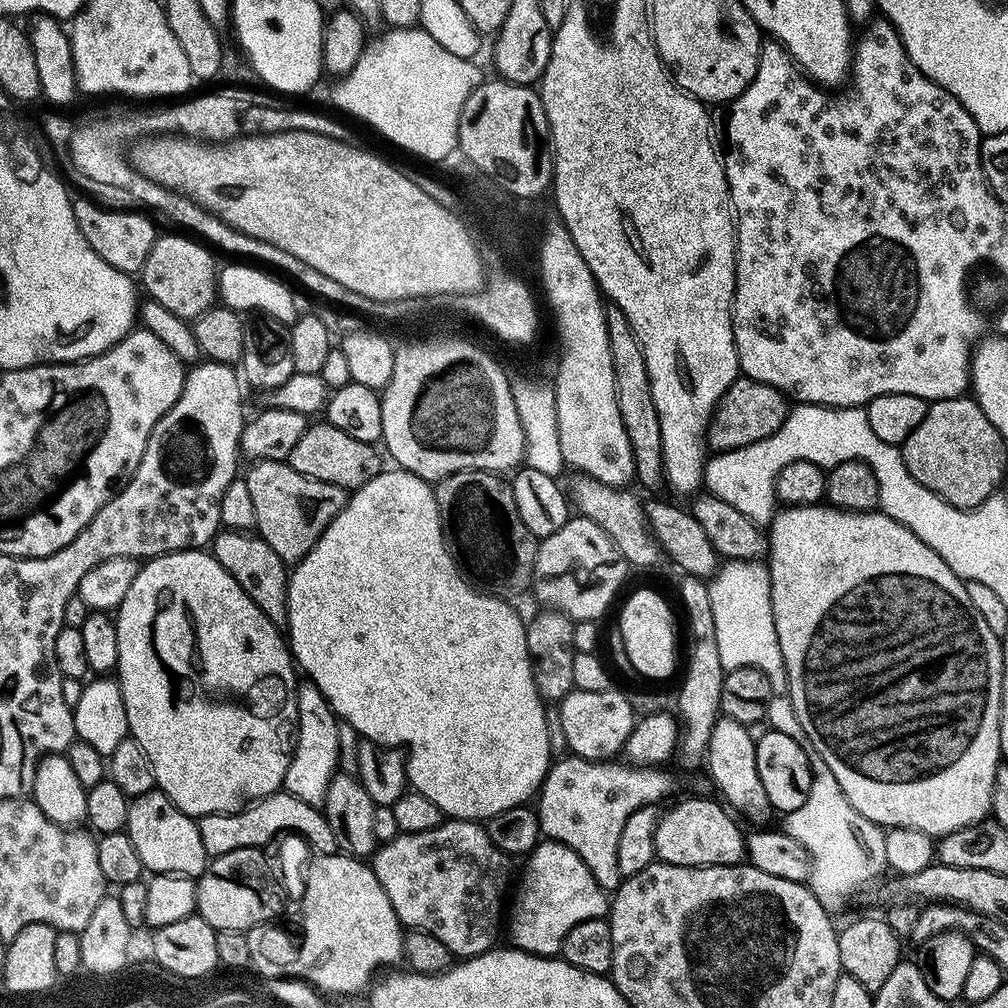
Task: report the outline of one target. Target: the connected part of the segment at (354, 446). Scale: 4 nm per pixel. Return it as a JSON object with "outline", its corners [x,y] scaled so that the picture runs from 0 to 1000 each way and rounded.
{"outline":[[[310,419],[300,435],[296,435],[292,446],[288,446],[284,459],[296,466],[296,470],[304,470],[304,474],[327,478],[342,486],[352,486],[363,482],[363,478],[367,478],[367,474],[371,474],[379,466],[376,447],[378,445],[373,440],[355,438],[355,435],[347,435],[343,427],[335,427],[335,423],[324,419]]]}

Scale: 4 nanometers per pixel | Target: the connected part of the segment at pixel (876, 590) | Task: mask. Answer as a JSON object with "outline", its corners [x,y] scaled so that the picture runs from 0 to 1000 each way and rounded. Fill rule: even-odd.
{"outline":[[[816,499],[775,503],[766,513],[764,523],[760,528],[762,533],[760,561],[766,578],[768,621],[771,623],[771,633],[775,639],[776,653],[778,654],[779,669],[781,671],[780,689],[786,694],[788,708],[791,709],[792,716],[796,718],[800,732],[805,738],[805,745],[807,747],[810,745],[813,749],[814,756],[819,760],[817,761],[819,766],[827,770],[831,780],[835,782],[835,788],[843,796],[843,800],[847,800],[847,804],[851,804],[851,808],[863,812],[863,815],[874,818],[881,823],[906,821],[909,824],[918,825],[919,828],[926,831],[941,829],[944,825],[963,822],[965,819],[971,818],[968,816],[976,809],[977,811],[981,809],[983,781],[986,777],[987,764],[994,757],[992,748],[992,689],[994,688],[994,673],[998,670],[998,663],[996,663],[996,647],[992,644],[993,632],[988,631],[986,625],[982,625],[982,621],[978,621],[978,617],[974,617],[974,609],[970,609],[970,605],[966,605],[966,597],[962,597],[959,578],[953,575],[951,571],[948,571],[946,565],[942,565],[942,562],[938,562],[938,558],[935,558],[933,551],[927,546],[923,546],[923,542],[919,542],[919,538],[915,538],[915,534],[907,531],[902,524],[895,522],[887,514],[877,511],[872,506],[857,508],[858,506],[842,506],[837,502],[822,502],[820,499],[817,499],[818,501]],[[912,762],[948,762],[948,770],[952,774],[901,774],[904,772],[905,766],[911,765]]]}

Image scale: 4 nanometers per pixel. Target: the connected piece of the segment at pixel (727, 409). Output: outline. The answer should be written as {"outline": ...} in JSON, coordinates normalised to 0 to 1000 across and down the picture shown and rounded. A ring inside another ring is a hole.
{"outline":[[[737,371],[720,387],[720,391],[710,400],[710,408],[702,421],[700,440],[707,449],[727,448],[745,440],[753,441],[764,435],[780,419],[784,408],[783,394],[760,379],[745,377]]]}

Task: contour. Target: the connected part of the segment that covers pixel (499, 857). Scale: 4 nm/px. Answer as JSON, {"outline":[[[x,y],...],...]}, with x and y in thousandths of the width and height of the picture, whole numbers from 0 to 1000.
{"outline":[[[451,812],[441,813],[439,817],[431,819],[431,823],[402,825],[390,833],[380,834],[367,850],[369,866],[375,871],[379,883],[383,883],[383,891],[387,891],[387,899],[391,899],[398,918],[402,922],[413,921],[433,929],[452,950],[477,948],[493,936],[492,920],[498,917],[496,900],[500,897],[504,857],[505,850],[486,835],[484,822],[479,816]]]}

